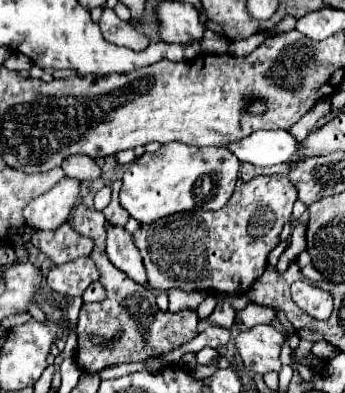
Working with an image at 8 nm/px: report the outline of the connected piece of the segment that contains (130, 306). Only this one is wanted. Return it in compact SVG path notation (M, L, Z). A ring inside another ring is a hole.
M77 206L69 220L71 228L79 232L81 236L87 236L95 242L91 250L91 260L95 262L101 278L99 282L105 288L105 300L83 304L79 312L79 324L77 324L77 350L75 350L75 362L81 372L97 374L109 366L115 364L129 364L129 362L141 362L155 354L169 354L171 350L183 346L193 336L197 336L197 312L195 310L181 310L181 312L163 312L155 304L155 294L149 286L141 286L133 282L125 272L117 270L107 254L105 254L105 216L97 210L87 210L85 206ZM123 328L125 334L115 340L115 332ZM93 334L101 334L101 338L109 338L115 342L111 348L105 346L93 346Z

